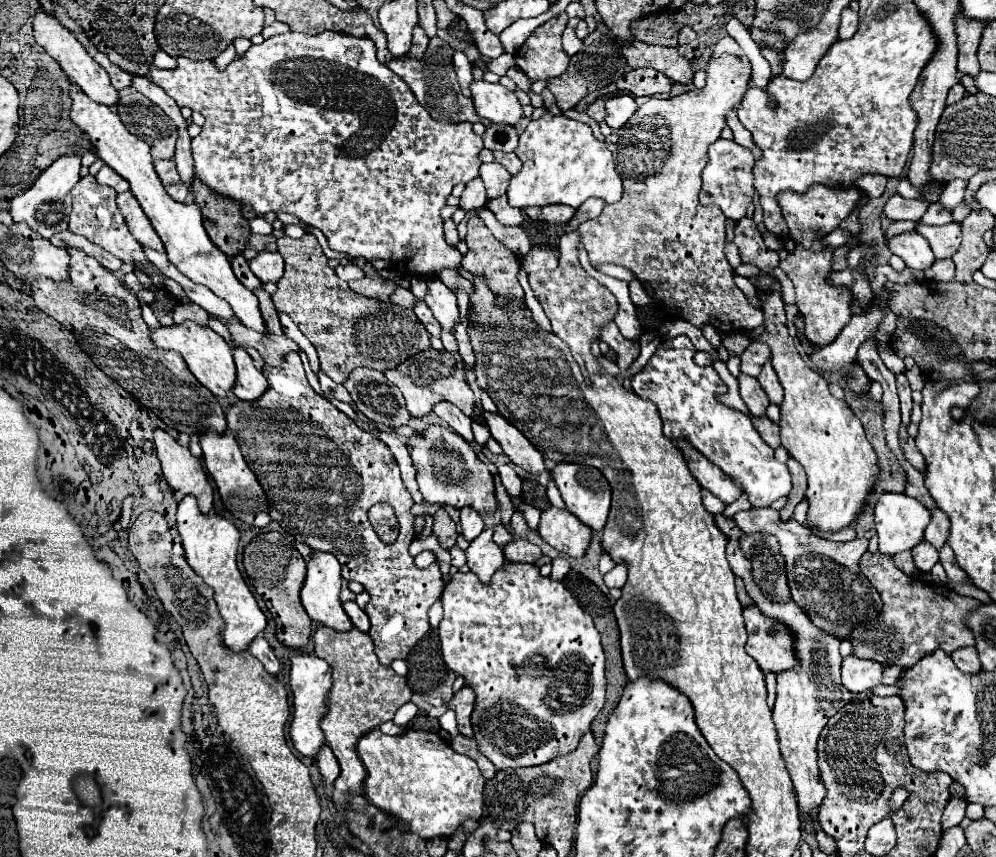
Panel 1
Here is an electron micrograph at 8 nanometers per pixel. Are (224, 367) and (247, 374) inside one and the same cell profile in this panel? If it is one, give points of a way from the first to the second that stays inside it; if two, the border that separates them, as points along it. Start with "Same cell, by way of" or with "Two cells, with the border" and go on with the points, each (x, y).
Two cells, with the border (232, 348), (234, 362), (236, 365), (236, 381), (233, 385), (232, 391)

